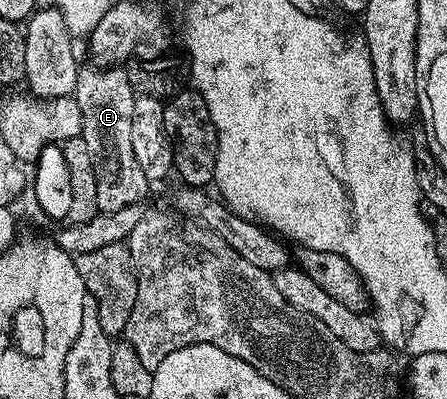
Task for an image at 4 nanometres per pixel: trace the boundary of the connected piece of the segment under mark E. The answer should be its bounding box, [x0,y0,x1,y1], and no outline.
[75,66,151,212]

